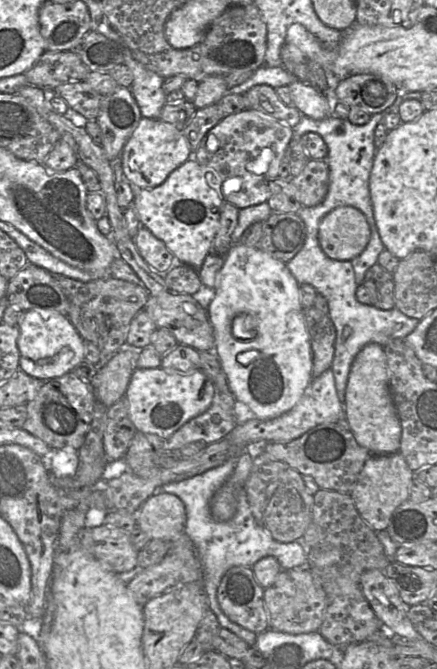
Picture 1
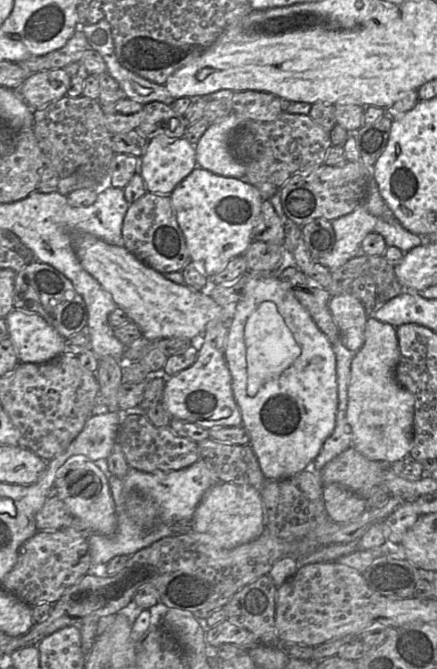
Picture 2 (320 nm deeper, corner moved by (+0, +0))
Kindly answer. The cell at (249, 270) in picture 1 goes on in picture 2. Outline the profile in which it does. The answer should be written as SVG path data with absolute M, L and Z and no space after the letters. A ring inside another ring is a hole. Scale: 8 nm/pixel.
M277 275L253 277L246 285L241 301L236 304L235 313L229 322L225 344L225 360L232 378L232 392L242 417L242 425L250 436L250 445L258 459L260 467L267 479L286 479L297 477L299 473L310 468L320 453L323 443L332 434L336 424L338 408L338 384L336 356L333 344L319 329L306 308L297 300L288 287Z

